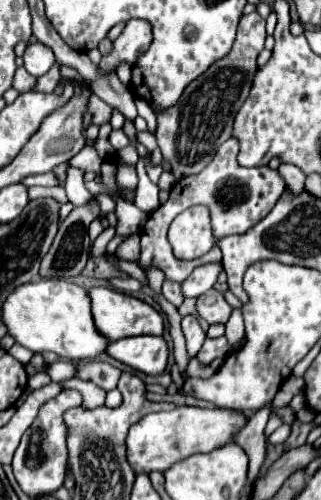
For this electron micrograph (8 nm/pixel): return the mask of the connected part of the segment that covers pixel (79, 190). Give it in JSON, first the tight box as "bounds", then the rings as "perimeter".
{"bounds":[64,168,92,206],"perimeter":[[[70,168],[68,170],[68,178],[66,178],[66,184],[64,184],[64,190],[66,190],[66,194],[68,194],[68,200],[74,204],[74,206],[82,206],[82,204],[86,204],[90,198],[92,198],[92,194],[86,190],[86,186],[84,186],[84,178],[82,178],[82,170],[78,170],[78,168]]]}

